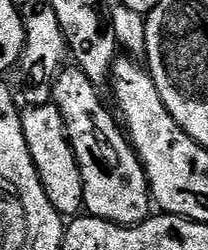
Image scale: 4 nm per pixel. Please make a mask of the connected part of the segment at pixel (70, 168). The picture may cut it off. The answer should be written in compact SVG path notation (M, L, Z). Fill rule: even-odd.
M54 103L33 105L24 108L21 116L25 143L29 147L33 167L37 167L41 187L45 187L45 195L49 195L49 203L53 203L53 207L64 218L74 218L83 209L83 180L81 179L81 167L77 167L73 147L67 138L67 128L65 119L61 119L61 111Z

